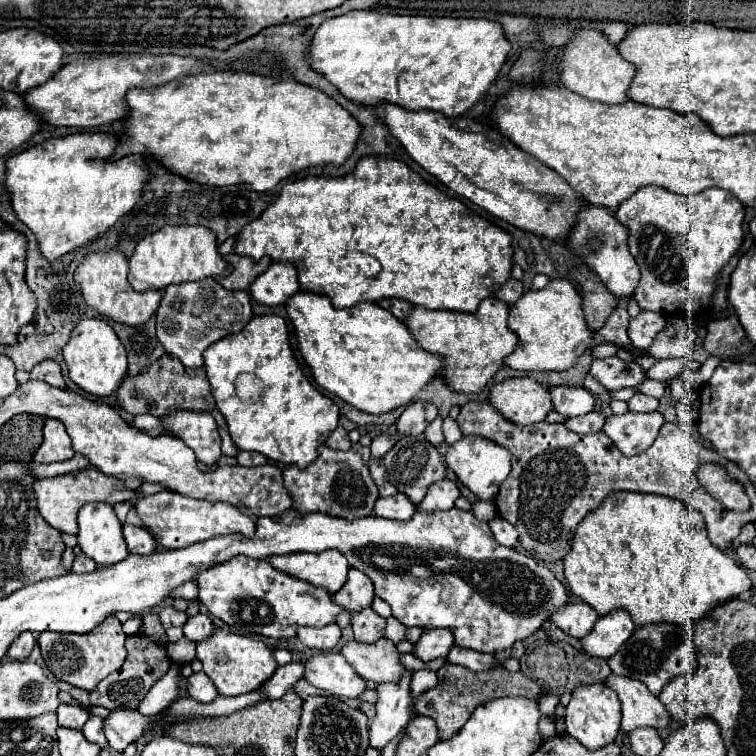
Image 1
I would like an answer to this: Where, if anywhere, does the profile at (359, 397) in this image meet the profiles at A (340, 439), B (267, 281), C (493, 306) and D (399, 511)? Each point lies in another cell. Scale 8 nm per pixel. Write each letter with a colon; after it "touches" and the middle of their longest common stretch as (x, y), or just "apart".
A: apart
B: touches (291, 297)
C: touches (426, 349)
D: apart

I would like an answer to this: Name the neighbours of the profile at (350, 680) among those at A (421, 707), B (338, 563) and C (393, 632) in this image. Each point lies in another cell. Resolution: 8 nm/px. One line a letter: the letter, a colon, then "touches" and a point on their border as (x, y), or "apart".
A: apart
B: apart
C: apart

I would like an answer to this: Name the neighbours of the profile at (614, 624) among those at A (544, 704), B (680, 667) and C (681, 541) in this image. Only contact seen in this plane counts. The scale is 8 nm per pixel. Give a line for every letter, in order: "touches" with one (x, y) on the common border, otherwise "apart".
A: apart
B: touches (624, 643)
C: touches (623, 609)

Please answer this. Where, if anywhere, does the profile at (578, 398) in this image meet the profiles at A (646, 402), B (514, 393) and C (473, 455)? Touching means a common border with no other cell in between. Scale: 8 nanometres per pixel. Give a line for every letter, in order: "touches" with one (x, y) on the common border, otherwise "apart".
A: apart
B: touches (550, 398)
C: apart

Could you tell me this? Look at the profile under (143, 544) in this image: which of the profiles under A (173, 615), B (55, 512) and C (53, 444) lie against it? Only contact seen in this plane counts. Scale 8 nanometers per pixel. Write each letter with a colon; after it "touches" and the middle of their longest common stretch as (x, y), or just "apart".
A: apart
B: apart
C: apart

